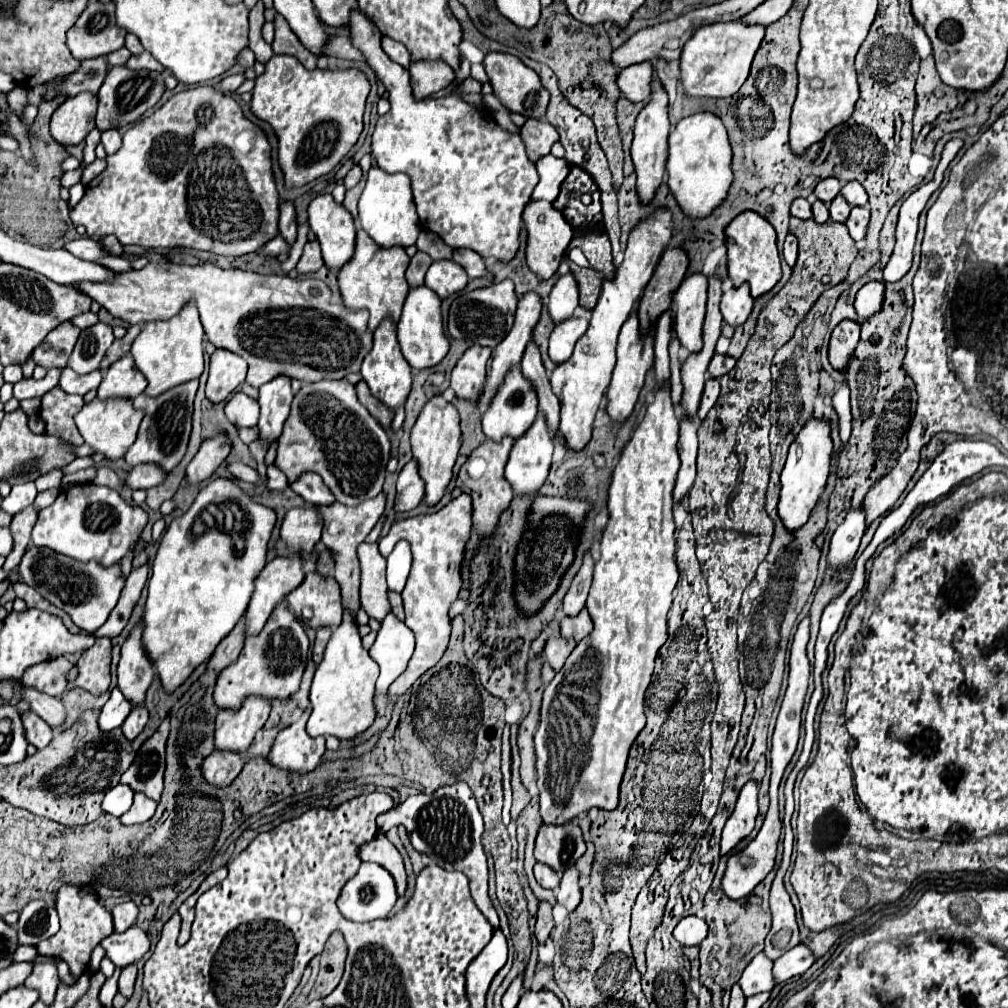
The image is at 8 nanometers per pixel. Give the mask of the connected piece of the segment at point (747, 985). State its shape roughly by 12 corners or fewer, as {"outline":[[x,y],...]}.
{"outline":[[758,953],[738,981],[746,997],[772,991],[774,961]]}

